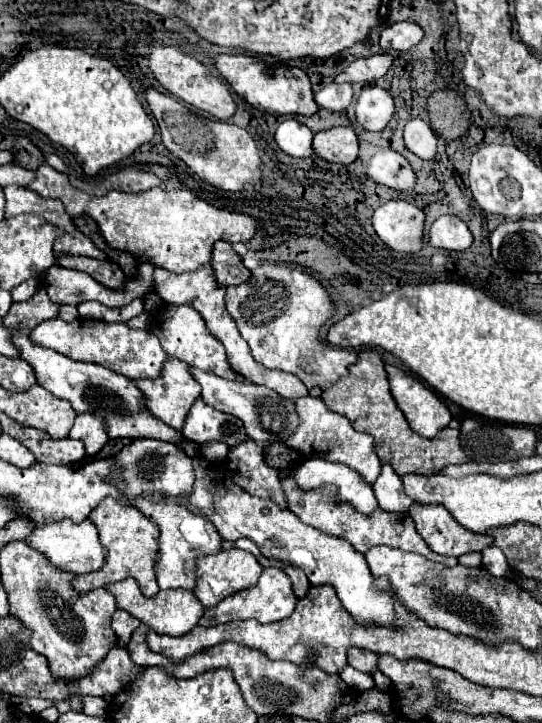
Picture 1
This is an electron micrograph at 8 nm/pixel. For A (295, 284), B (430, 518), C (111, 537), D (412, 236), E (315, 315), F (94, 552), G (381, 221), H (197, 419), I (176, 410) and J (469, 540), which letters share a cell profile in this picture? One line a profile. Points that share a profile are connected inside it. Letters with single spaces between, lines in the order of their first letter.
A E
B J
C
D G
F
H
I

